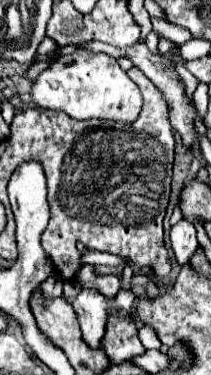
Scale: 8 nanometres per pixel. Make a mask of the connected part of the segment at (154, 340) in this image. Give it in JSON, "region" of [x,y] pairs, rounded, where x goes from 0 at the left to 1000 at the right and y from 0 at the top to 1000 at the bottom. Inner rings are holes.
{"region":[[[673,869],[673,875],[654,880],[654,896],[664,896],[664,912],[682,917],[682,928],[758,928],[749,896],[739,896],[701,869]]]}

